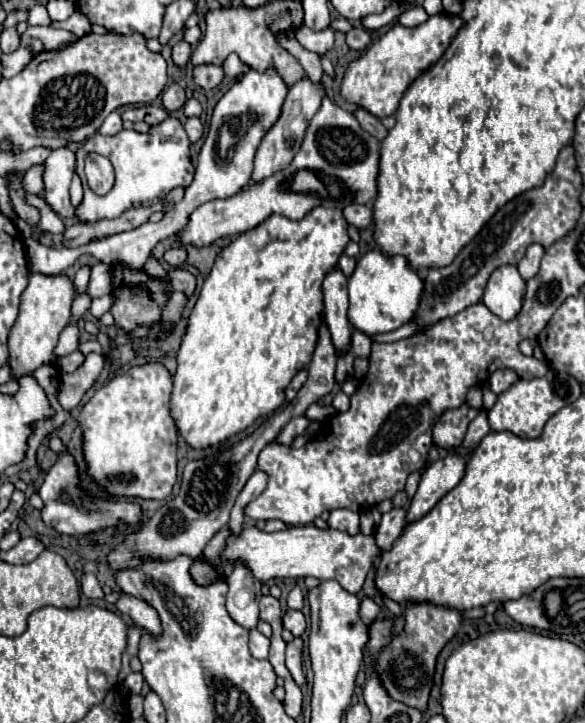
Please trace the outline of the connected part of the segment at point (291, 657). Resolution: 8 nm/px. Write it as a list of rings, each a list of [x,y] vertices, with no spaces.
[[[295,637],[287,643],[287,669],[291,671],[297,685],[305,683],[305,675],[301,671],[301,653],[303,653],[303,639]]]

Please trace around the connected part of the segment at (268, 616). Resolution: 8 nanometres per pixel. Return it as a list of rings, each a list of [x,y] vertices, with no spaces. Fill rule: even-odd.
[[[263,595],[261,601],[259,601],[259,619],[267,621],[271,627],[273,627],[273,641],[275,643],[281,643],[281,629],[283,629],[283,621],[281,621],[281,605],[275,597],[271,595]]]

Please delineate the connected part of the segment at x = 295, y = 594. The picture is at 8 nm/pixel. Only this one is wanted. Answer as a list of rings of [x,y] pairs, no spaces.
[[[295,585],[295,587],[291,589],[291,593],[287,595],[287,605],[289,605],[291,609],[303,609],[303,591],[301,591],[299,585]]]

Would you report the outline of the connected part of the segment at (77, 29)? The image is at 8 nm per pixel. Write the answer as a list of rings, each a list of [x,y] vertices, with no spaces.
[[[75,11],[67,21],[53,21],[51,23],[51,26],[61,27],[62,29],[73,32],[73,34],[75,34],[78,38],[81,38],[83,37],[83,35],[92,32],[92,24],[90,23],[89,19],[87,19],[87,17],[85,17],[85,15],[83,15],[82,13],[79,13],[79,11]]]

